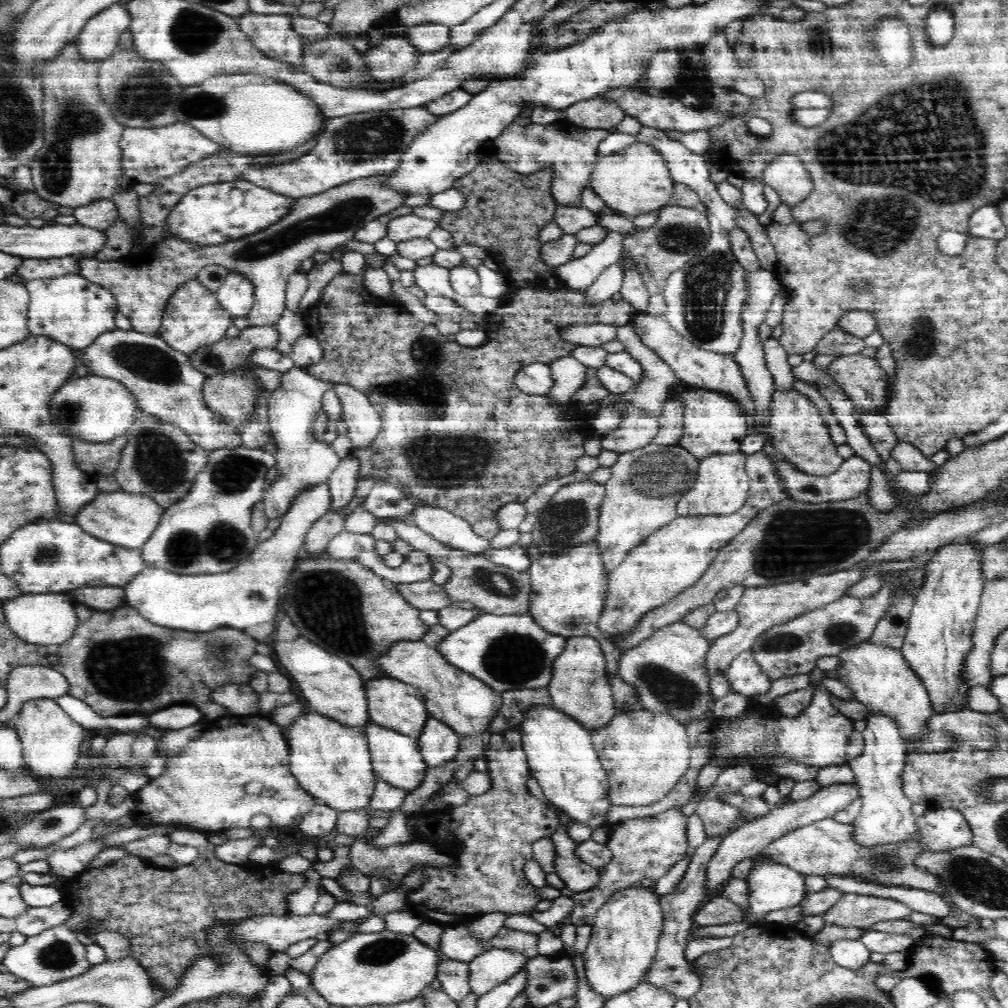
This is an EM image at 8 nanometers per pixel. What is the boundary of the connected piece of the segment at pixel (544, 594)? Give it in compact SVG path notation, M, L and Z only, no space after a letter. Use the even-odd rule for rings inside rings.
M596 538L585 541L572 548L561 549L557 553L545 553L531 561L526 570L531 578L531 596L529 612L549 633L560 636L593 636L604 652L606 672L616 676L619 672L619 660L625 650L604 636L597 626L600 613L607 599L609 574L604 568L602 550Z

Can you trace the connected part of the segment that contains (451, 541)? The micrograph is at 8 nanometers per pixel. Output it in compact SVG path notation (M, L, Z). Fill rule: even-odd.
M424 504L414 507L407 519L388 517L387 520L416 525L450 548L467 550L471 553L490 549L490 543L478 536L463 518L440 507Z

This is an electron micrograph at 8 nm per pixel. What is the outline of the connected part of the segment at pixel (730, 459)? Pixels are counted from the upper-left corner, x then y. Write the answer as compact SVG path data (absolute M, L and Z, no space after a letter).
M740 451L699 459L699 476L692 488L679 500L677 516L710 518L711 516L728 516L739 511L750 496L750 480L745 470L745 456L746 454Z

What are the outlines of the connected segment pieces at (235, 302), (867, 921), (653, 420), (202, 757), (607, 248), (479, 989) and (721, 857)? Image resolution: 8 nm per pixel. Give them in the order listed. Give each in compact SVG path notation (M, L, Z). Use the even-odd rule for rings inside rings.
M229 272L228 278L217 290L220 304L224 304L231 313L232 318L237 316L247 316L248 311L254 304L254 285L252 281L242 274Z
M843 893L823 917L825 924L867 929L880 921L905 919L914 911L892 898Z
M633 408L623 415L618 428L601 435L601 448L621 455L648 446L657 437L659 428L659 420L652 413Z
M228 712L220 719L208 721L208 726L204 728L200 736L192 740L179 754L176 753L175 756L166 757L167 763L164 764L166 765L166 768L164 768L166 772L162 776L158 776L158 778L152 778L152 781L142 791L132 796L125 813L133 819L135 826L184 825L185 829L183 830L202 832L206 836L211 833L224 833L227 829L233 828L252 829L250 822L252 817L258 814L270 817L272 819L272 827L288 827L296 823L298 818L303 818L306 813L312 812L314 805L319 803L315 796L312 796L299 785L297 778L291 773L289 757L289 747L285 740L284 731L267 715L234 715Z
M608 231L606 238L592 247L589 254L556 267L558 277L572 290L586 290L608 266L622 260L624 240L624 235Z
M488 948L466 964L470 992L478 996L490 992L494 986L522 972L529 960L518 951Z
M832 784L832 786L821 787L816 794L812 794L806 800L798 800L792 804L779 804L769 814L762 816L755 822L744 824L743 828L738 828L723 840L723 843L716 850L716 854L710 859L706 873L706 892L712 894L716 886L722 886L730 880L734 867L742 860L755 859L761 854L761 849L776 840L781 834L787 833L795 826L810 825L814 822L835 817L836 812L844 810L854 799L859 798L859 786L854 784Z

